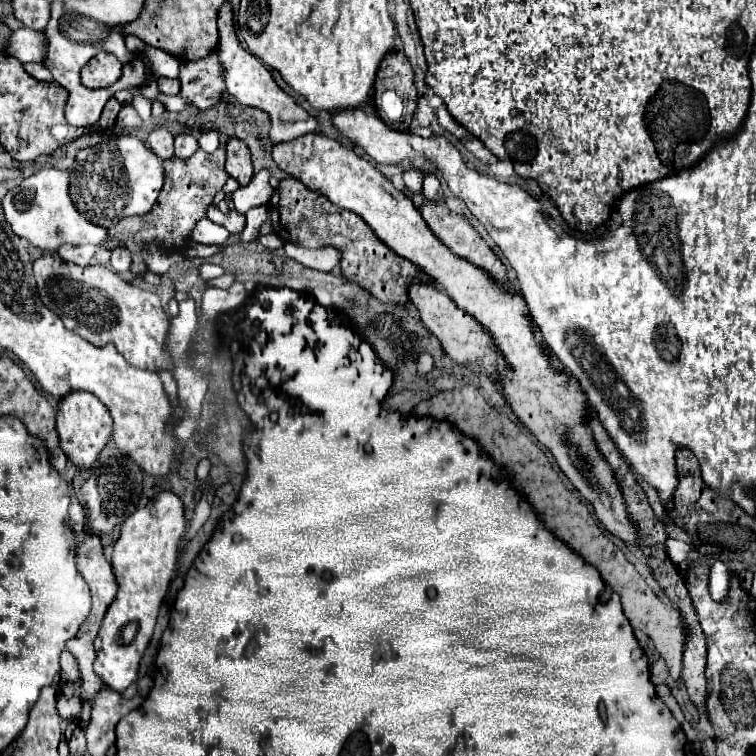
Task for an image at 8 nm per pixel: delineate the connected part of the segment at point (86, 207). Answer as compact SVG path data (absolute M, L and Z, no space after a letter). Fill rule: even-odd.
M125 134L109 138L77 154L75 164L71 166L69 194L75 208L89 222L111 228L121 218L147 214L157 200L163 178L165 172L161 160L139 138Z

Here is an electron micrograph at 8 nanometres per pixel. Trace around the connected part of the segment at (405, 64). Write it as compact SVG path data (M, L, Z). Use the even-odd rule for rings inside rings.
M393 50L381 60L381 66L379 66L377 78L375 78L375 86L389 86L403 98L405 110L403 110L401 120L397 120L393 124L393 128L409 130L411 118L417 108L417 88L415 88L413 66L409 64L407 56L401 50Z

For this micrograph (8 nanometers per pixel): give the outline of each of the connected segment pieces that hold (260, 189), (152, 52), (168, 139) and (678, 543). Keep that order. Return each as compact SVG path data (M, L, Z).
M261 168L259 172L255 172L251 184L247 186L241 186L235 194L233 194L233 204L235 204L235 210L245 214L249 208L253 206L261 206L261 204L267 204L271 194L273 194L273 188L269 186L269 178L271 178L271 172L267 168Z
M153 46L145 48L147 62L151 66L151 76L157 78L177 78L179 76L179 60L173 58L173 54L157 50Z
M159 128L159 130L153 130L147 138L147 144L149 148L161 158L161 160L167 160L167 158L173 158L173 134L165 128Z
M669 538L667 540L667 554L671 554L671 562L675 564L681 564L689 558L689 552L691 552L691 544L689 540L677 540L677 538Z

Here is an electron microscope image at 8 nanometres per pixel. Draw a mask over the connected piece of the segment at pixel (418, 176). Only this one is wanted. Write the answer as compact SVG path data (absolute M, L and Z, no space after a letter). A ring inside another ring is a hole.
M409 170L409 174L403 174L405 184L413 190L413 192L421 192L421 184L423 184L423 172L417 170Z

